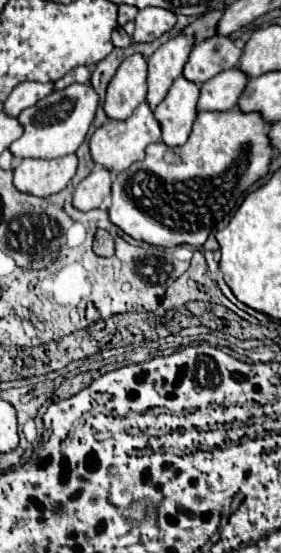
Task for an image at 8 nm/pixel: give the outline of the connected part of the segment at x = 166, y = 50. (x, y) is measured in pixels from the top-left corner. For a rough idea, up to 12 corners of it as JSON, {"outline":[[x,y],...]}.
{"outline":[[177,35],[147,59],[147,103],[155,109],[181,77],[193,37]]}

